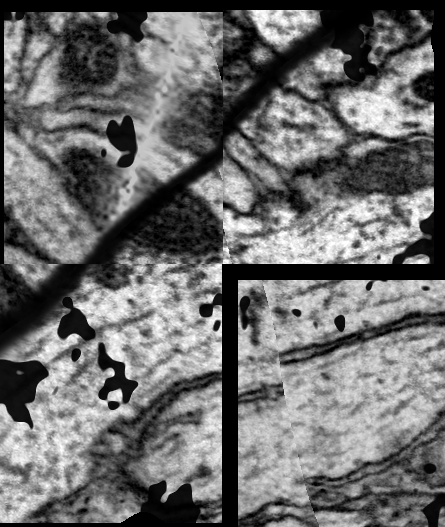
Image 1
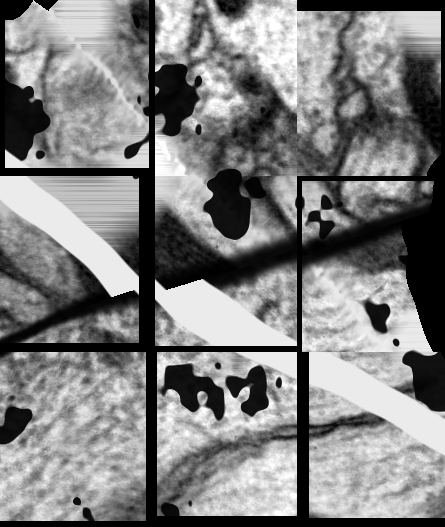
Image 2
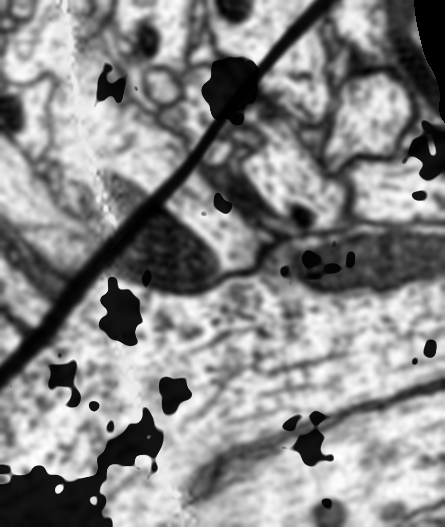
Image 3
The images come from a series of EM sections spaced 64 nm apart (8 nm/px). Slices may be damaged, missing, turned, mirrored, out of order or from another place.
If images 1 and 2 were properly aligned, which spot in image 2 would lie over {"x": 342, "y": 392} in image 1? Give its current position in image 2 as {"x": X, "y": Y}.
{"x": 334, "y": 476}

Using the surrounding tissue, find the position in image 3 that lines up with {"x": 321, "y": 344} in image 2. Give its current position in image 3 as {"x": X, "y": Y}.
{"x": 320, "y": 352}

